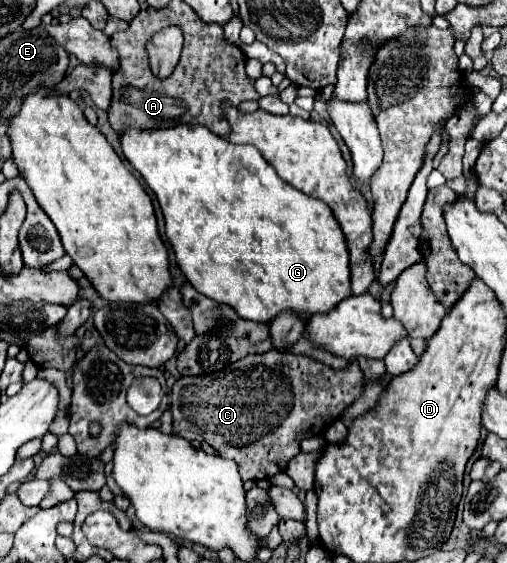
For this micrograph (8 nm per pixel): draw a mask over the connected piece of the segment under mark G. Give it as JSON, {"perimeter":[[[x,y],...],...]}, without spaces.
{"perimeter":[[[180,125],[180,127],[160,129],[160,131],[136,131],[136,127],[128,127],[128,131],[124,131],[124,135],[120,135],[120,143],[122,143],[124,157],[132,163],[132,167],[144,177],[146,185],[154,191],[154,195],[160,203],[164,221],[166,221],[166,237],[174,249],[176,263],[178,263],[180,271],[184,273],[184,277],[192,283],[192,287],[198,293],[202,293],[218,303],[228,303],[244,319],[260,321],[260,323],[272,321],[282,309],[292,309],[304,317],[312,317],[314,313],[330,311],[342,299],[346,299],[350,295],[350,269],[348,269],[346,239],[344,239],[344,233],[342,233],[338,221],[334,219],[330,207],[324,201],[304,195],[298,189],[290,187],[286,181],[282,181],[278,177],[278,173],[274,171],[274,167],[260,155],[260,151],[256,147],[232,145],[228,139],[212,135],[212,131],[208,131],[206,127],[200,127],[200,125]]]}

